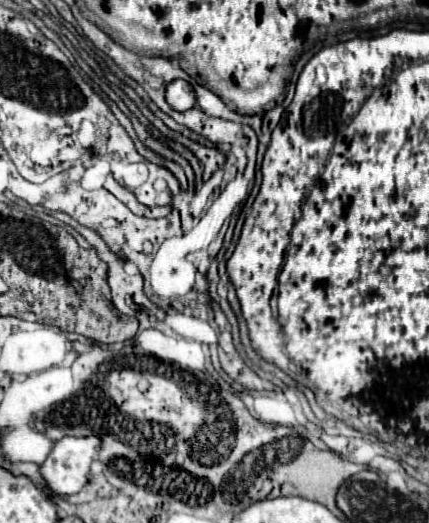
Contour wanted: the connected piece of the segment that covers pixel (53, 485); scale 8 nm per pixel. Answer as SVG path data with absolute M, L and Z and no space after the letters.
M98 436L90 438L62 438L50 450L46 462L40 466L40 474L46 486L60 496L70 496L80 492L88 482L90 464L98 454Z

